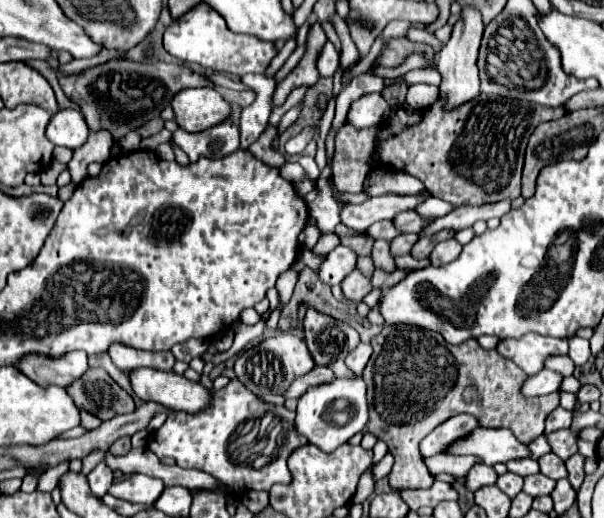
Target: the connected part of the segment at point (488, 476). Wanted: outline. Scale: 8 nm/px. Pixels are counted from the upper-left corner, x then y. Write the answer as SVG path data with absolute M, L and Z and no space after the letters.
M476 464L474 468L470 468L470 474L466 474L464 478L464 486L470 490L470 492L476 492L478 488L484 488L484 486L490 486L496 482L496 470L492 466L486 466L486 464Z

